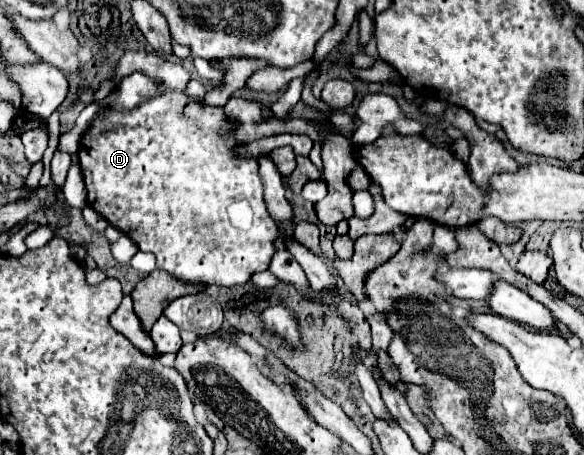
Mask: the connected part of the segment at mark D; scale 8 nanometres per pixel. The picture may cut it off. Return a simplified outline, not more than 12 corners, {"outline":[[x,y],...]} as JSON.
{"outline":[[191,73],[81,137],[87,203],[181,281],[243,285],[279,229]]}

